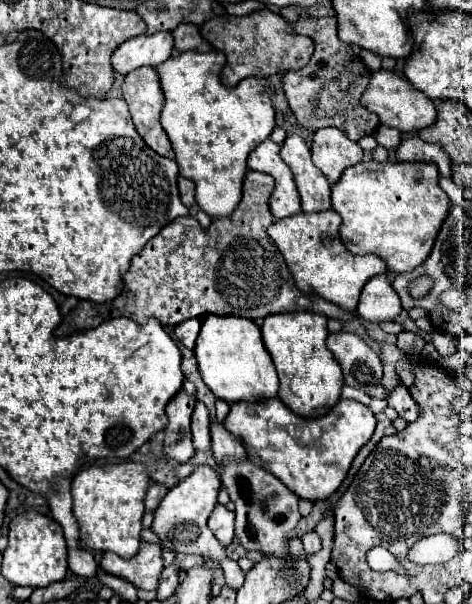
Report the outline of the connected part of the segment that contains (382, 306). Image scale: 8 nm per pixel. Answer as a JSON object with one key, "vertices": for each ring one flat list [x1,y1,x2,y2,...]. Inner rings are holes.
{"vertices":[[374,275,362,289,358,315,370,323,394,321,402,311,400,299,394,293,386,275]]}

